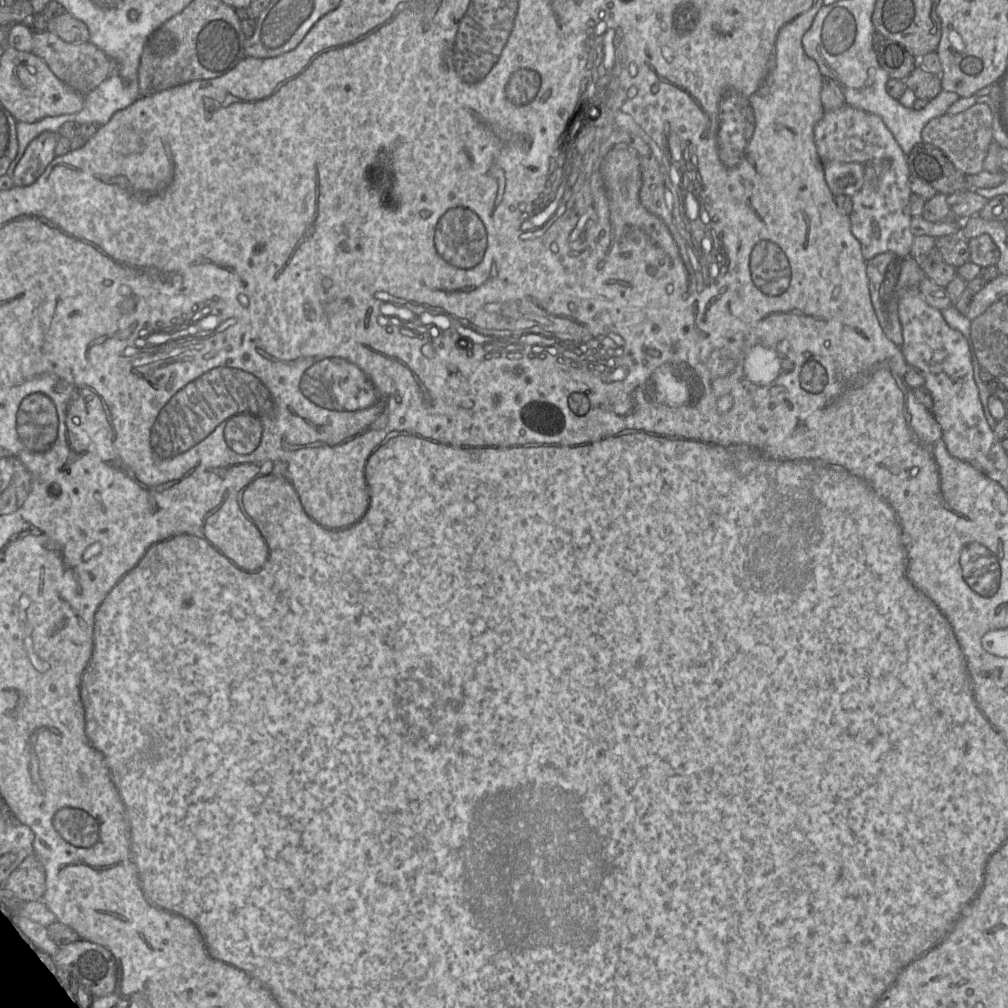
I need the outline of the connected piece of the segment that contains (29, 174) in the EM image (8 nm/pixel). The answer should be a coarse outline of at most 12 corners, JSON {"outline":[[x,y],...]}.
{"outline":[[57,132],[28,144],[13,172],[14,185],[28,186],[55,157]]}

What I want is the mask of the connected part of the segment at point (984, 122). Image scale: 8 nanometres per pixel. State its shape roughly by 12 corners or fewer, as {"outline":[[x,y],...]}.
{"outline":[[975,103],[931,119],[922,141],[953,165],[981,172],[993,112]]}

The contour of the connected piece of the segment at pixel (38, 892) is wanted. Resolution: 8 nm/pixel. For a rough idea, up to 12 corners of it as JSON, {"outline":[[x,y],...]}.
{"outline":[[27,856],[7,880],[23,901],[42,900],[42,862]]}

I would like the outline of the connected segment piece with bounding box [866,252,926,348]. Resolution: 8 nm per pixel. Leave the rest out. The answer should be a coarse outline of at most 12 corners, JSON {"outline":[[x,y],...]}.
{"outline":[[884,252],[866,265],[871,301],[901,348],[899,300],[926,275],[910,254]]}

